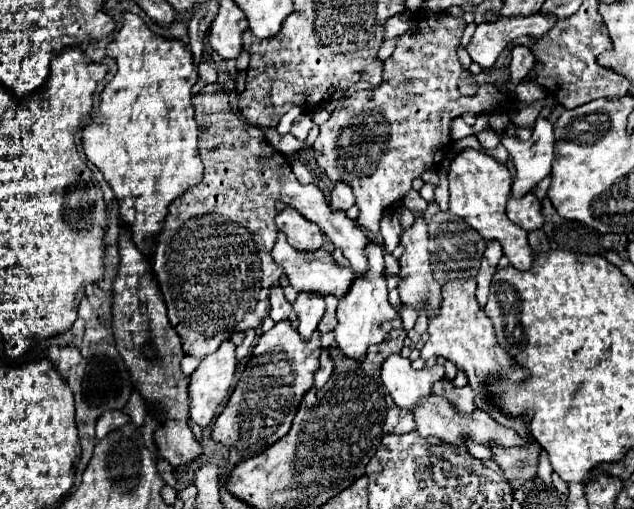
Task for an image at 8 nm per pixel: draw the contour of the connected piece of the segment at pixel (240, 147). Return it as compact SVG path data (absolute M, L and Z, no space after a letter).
M217 82L207 84L199 94L193 96L193 108L199 124L199 154L205 172L199 184L187 188L177 200L171 202L169 214L153 250L153 272L165 298L171 326L181 336L185 354L205 358L207 354L215 352L221 342L225 342L225 334L259 328L269 312L267 290L283 274L281 266L277 266L271 258L271 248L275 244L275 202L293 206L307 220L315 222L333 242L333 246L343 252L355 272L367 270L363 248L367 246L369 238L353 220L347 218L345 212L333 210L329 206L317 184L301 184L295 178L289 158L265 142L263 128L249 126L249 122L245 122L239 112L231 110L229 96L223 88L219 88Z

